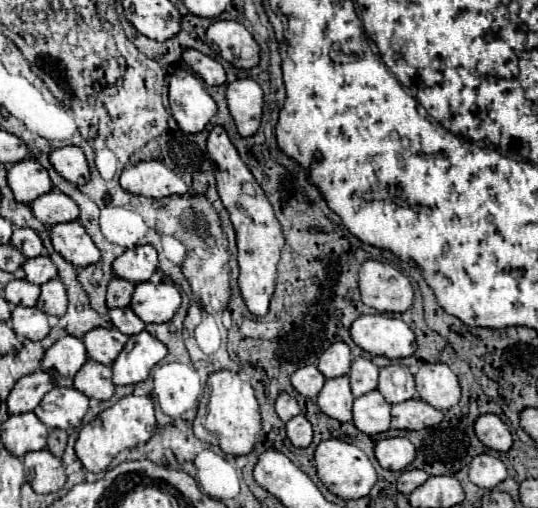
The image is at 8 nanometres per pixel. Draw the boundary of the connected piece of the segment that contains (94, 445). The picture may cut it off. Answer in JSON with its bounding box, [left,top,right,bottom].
[75,395,157,473]

